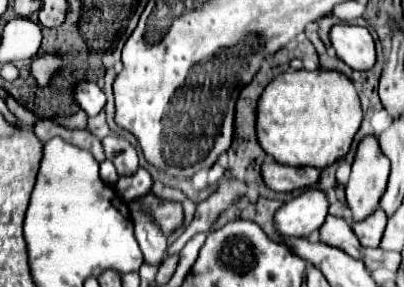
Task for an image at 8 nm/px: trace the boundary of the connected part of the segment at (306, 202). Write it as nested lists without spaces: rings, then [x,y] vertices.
[[[307,188],[297,198],[285,202],[277,214],[277,230],[285,238],[309,236],[319,230],[329,214],[327,194],[319,188]]]

